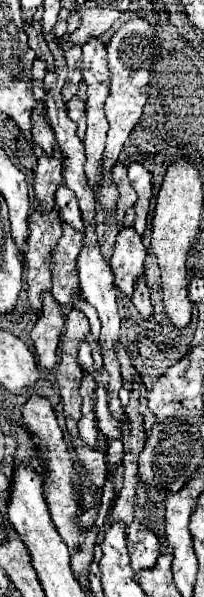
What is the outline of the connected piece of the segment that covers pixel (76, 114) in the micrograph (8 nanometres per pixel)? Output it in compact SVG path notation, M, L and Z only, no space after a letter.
M80 84L78 94L66 104L68 118L78 124L78 136L80 138L84 138L84 134L86 134L86 118L84 118L84 102L86 102L86 98L84 98L84 92L86 92L86 88L84 88L84 84Z

